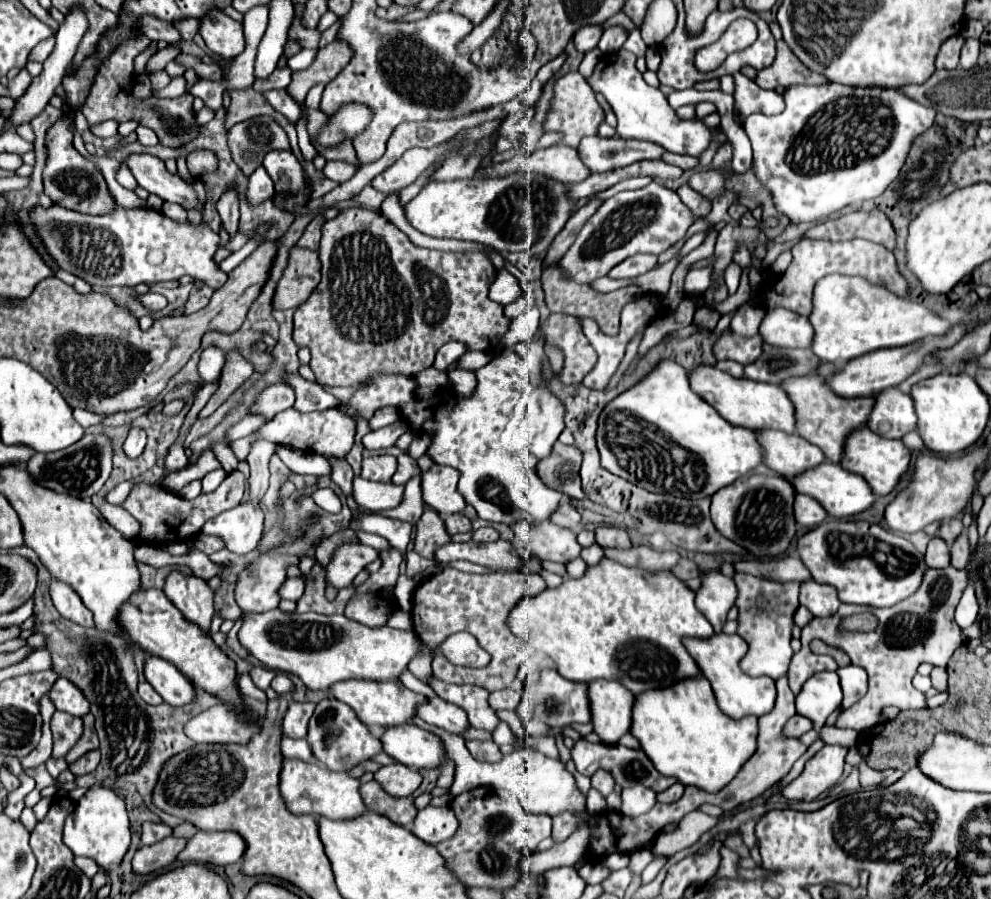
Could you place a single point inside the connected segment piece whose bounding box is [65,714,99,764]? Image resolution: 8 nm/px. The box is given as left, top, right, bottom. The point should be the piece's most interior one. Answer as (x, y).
(88, 741)

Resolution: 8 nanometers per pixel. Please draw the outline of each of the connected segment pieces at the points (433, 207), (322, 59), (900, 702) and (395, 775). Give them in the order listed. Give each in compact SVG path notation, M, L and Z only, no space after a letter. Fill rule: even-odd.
M509 174L505 178L471 178L471 180L453 180L453 182L429 182L421 194L417 194L405 206L407 222L433 238L455 238L455 240L473 240L495 248L499 252L521 252L543 254L557 232L565 226L573 200L567 198L565 186L553 182L539 174Z
M333 40L331 44L319 48L317 60L313 62L311 68L303 72L293 72L293 82L287 86L289 94L301 104L311 86L319 82L331 82L343 70L349 58L351 58L351 46L343 40Z
M953 566L945 570L929 568L925 572L923 584L905 602L899 602L891 608L865 608L865 606L851 606L841 604L841 608L829 616L829 618L813 618L803 630L801 630L801 650L793 654L787 678L789 686L793 690L793 684L803 684L807 678L822 671L836 671L838 666L831 656L815 656L809 648L811 640L819 638L827 642L829 646L841 648L845 654L849 654L851 662L865 668L869 674L869 690L867 694L855 702L851 708L843 710L835 722L837 728L853 728L857 732L867 730L877 724L877 716L883 706L897 706L899 710L911 710L911 708L927 708L927 696L913 688L911 680L919 668L919 664L929 662L933 666L947 666L953 652L963 644L961 628L957 626L953 612L955 606L967 586L967 572L955 570ZM871 612L879 618L879 624L871 632L845 632L841 630L841 620L851 614Z
M399 762L381 766L375 772L375 780L391 794L397 798L411 796L419 786L421 786L421 774L417 770L411 770Z

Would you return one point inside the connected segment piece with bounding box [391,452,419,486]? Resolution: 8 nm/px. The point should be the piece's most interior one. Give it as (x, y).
(406, 467)

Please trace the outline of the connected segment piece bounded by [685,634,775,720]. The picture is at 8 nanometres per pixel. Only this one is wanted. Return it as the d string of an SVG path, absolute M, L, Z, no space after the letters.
M715 634L707 640L685 638L685 648L695 658L703 676L711 682L717 704L727 716L739 720L745 716L763 716L763 714L771 712L771 708L775 706L775 680L771 680L767 676L753 678L741 670L739 662L747 652L747 642L743 638L739 638L737 634L733 634L733 636Z

